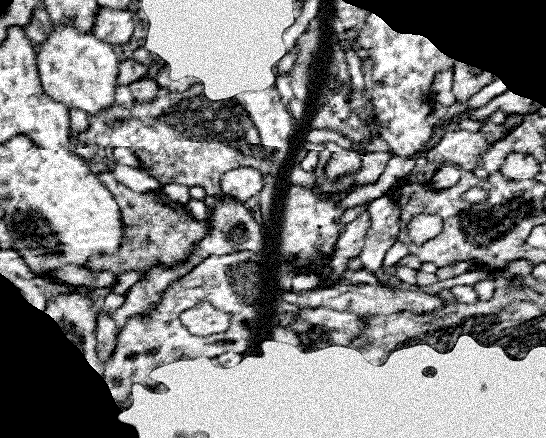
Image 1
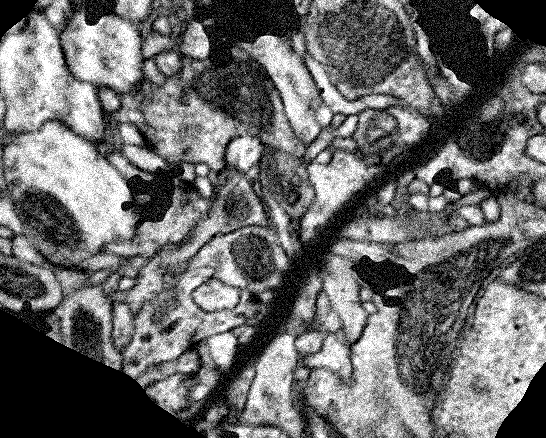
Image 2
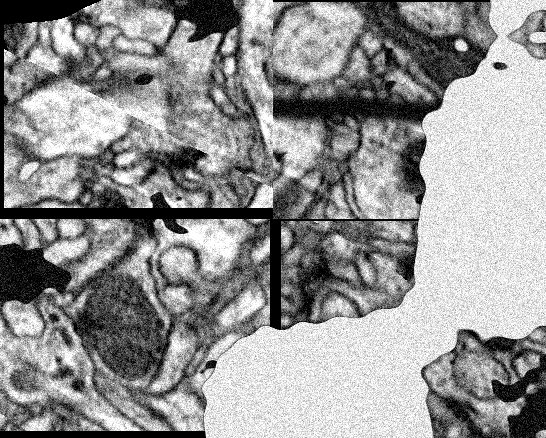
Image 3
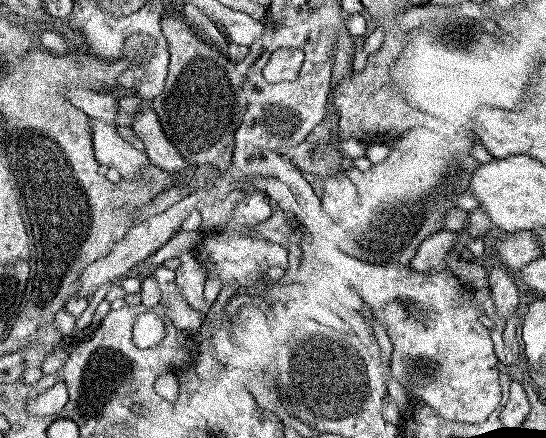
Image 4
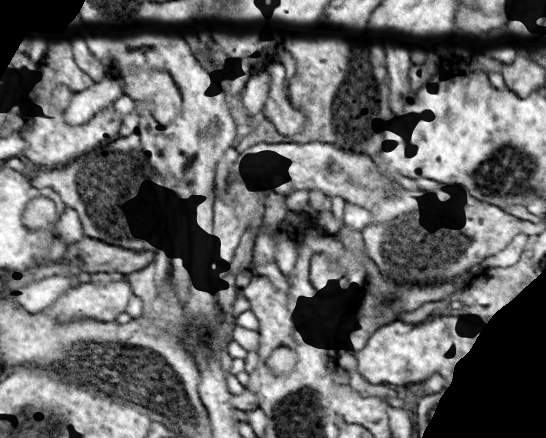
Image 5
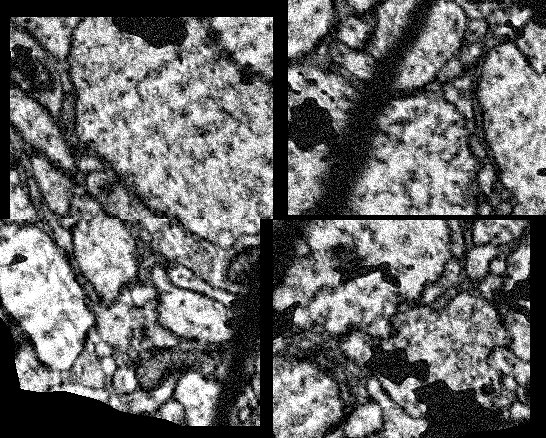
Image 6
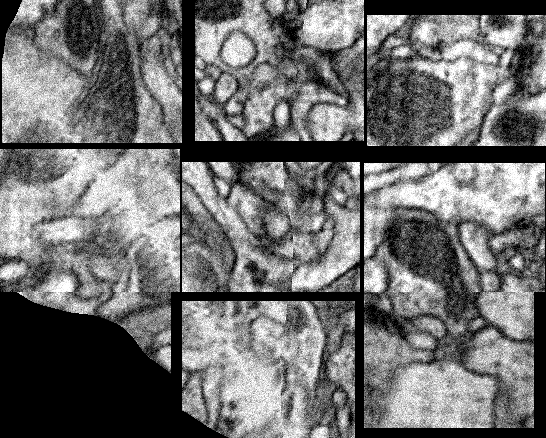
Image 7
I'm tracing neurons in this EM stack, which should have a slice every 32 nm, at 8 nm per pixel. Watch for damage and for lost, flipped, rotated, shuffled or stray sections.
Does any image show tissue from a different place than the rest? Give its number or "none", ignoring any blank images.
6

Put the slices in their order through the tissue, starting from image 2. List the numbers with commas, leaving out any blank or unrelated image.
2, 1, 4, 7, 3, 5

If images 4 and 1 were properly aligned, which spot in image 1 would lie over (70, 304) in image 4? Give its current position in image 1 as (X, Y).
(468, 298)

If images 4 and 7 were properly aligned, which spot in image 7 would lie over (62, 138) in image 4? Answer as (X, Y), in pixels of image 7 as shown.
(56, 184)

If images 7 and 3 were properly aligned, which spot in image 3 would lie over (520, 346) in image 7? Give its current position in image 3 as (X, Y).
(38, 196)

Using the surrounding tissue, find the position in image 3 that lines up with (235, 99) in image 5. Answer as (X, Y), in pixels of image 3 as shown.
(269, 167)

